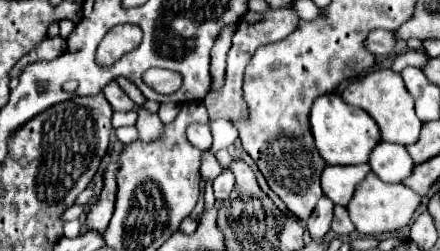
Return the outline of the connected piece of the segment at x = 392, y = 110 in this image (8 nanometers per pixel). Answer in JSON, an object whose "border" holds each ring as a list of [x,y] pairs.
{"border":[[[374,69],[360,79],[352,79],[340,97],[346,103],[364,109],[378,123],[380,135],[384,141],[392,141],[392,143],[400,143],[400,145],[410,145],[410,143],[418,141],[422,121],[414,113],[414,101],[410,97],[410,93],[406,91],[402,77],[398,73],[394,73],[392,69]]]}

